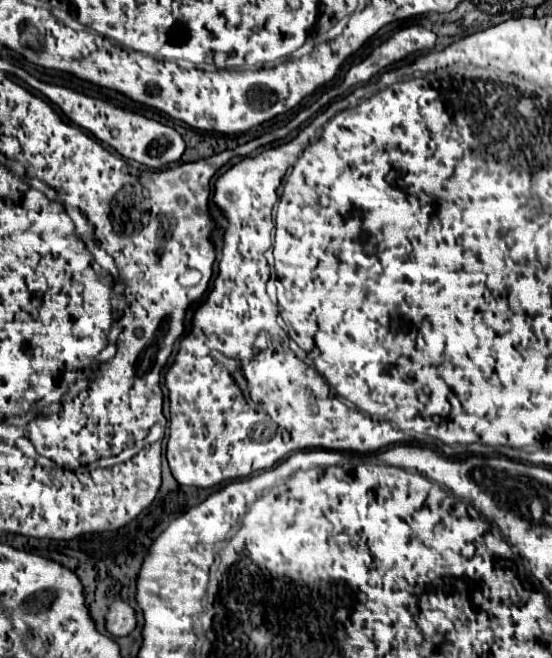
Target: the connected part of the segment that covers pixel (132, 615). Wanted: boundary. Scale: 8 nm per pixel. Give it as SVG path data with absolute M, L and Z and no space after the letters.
M114 601L106 615L106 625L114 637L128 635L136 627L136 611L126 601Z

